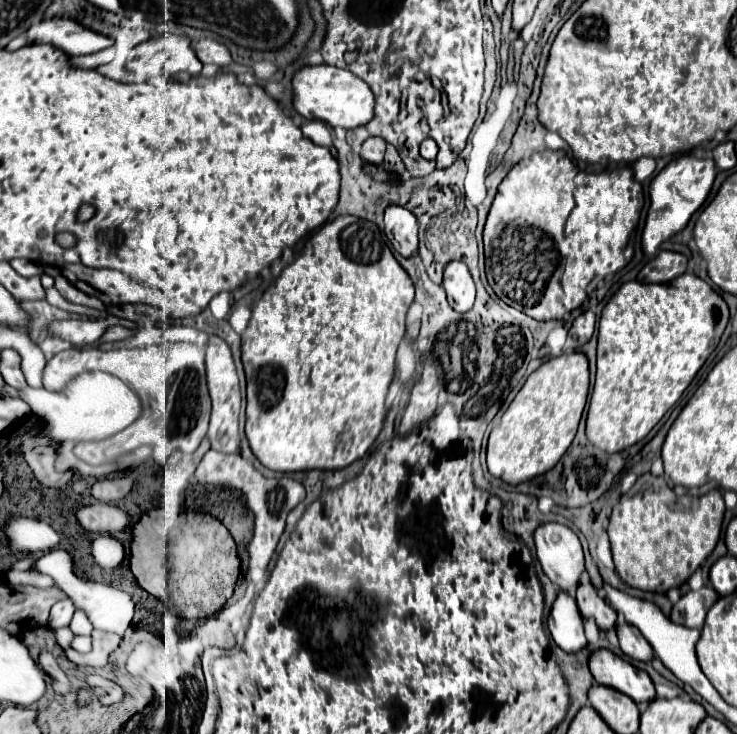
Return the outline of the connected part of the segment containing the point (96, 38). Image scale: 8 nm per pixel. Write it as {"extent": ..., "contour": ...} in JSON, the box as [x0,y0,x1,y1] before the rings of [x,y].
{"extent":[29,19,113,55],"contour":[[[45,19],[33,25],[29,31],[29,43],[49,43],[67,55],[87,55],[97,53],[113,45],[113,39],[93,33],[71,19]]]}

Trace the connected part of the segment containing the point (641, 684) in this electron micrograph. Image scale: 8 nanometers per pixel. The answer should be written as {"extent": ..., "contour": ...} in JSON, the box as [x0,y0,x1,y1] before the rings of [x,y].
{"extent":[589,649,657,705],"contour":[[[607,649],[595,651],[589,659],[589,667],[599,685],[623,691],[637,705],[647,705],[657,699],[651,677]]]}

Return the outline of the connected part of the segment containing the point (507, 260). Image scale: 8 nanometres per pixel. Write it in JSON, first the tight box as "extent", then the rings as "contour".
{"extent":[483,151,643,321],"contour":[[[543,151],[543,153],[533,153],[531,157],[523,159],[521,163],[517,163],[507,177],[501,181],[497,197],[491,205],[491,211],[487,215],[487,223],[483,229],[483,243],[485,243],[485,269],[487,269],[487,281],[491,285],[491,289],[497,293],[497,297],[501,297],[507,305],[523,311],[525,315],[537,319],[537,321],[551,321],[551,319],[563,319],[565,313],[577,309],[587,295],[597,287],[597,283],[609,275],[619,271],[621,267],[627,265],[627,257],[623,255],[623,249],[629,241],[629,233],[635,229],[639,215],[641,215],[641,207],[643,207],[643,187],[641,183],[635,179],[633,171],[625,169],[625,171],[581,171],[581,167],[577,163],[571,163],[571,159],[567,157],[567,153],[563,151]]]}

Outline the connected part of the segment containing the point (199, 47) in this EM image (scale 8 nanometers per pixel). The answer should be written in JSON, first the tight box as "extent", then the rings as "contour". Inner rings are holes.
{"extent":[193,39,231,67],"contour":[[[201,39],[199,43],[195,43],[193,49],[195,49],[201,63],[215,63],[219,67],[231,63],[229,49],[215,39]]]}

